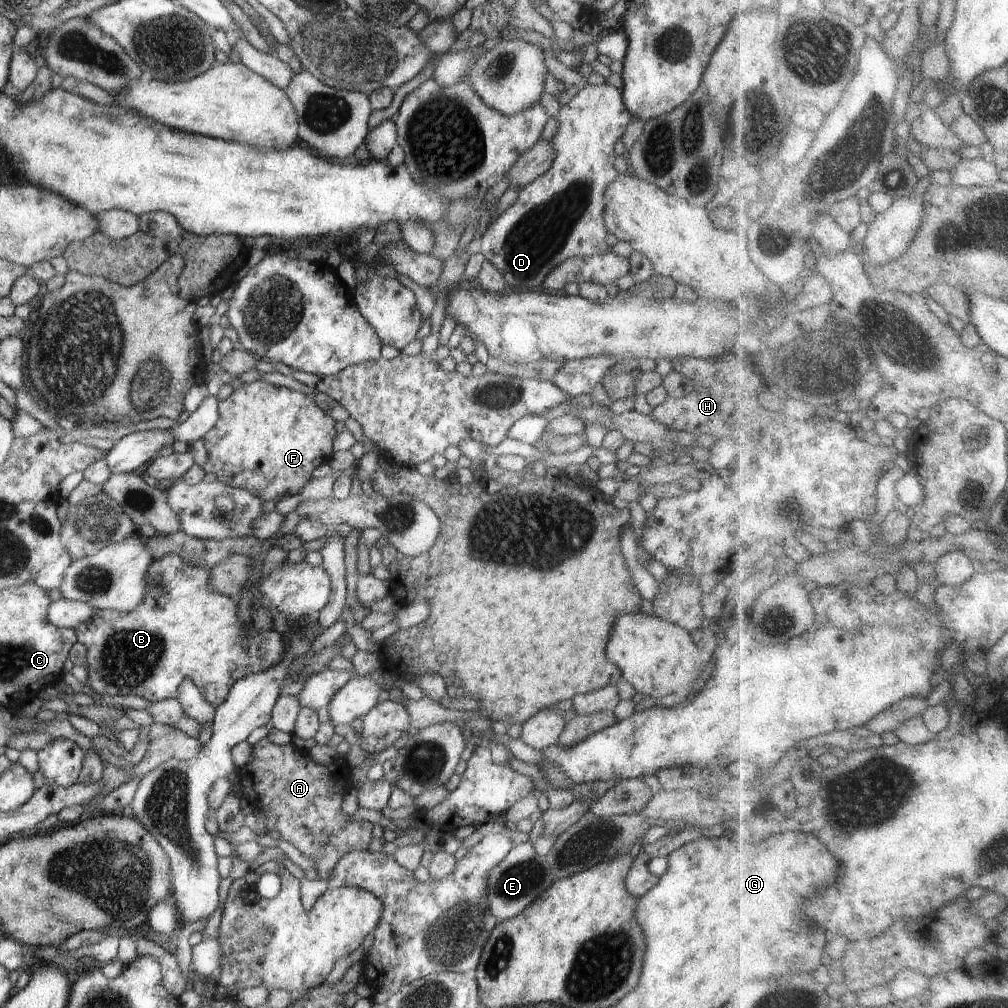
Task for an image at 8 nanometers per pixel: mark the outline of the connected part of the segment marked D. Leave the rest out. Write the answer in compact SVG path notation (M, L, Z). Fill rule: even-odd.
M603 83L580 87L570 102L561 106L556 118L560 126L551 139L555 156L550 168L528 186L521 188L516 202L491 222L481 236L481 253L486 261L491 262L504 275L509 289L541 290L546 275L566 258L586 258L611 252L611 246L606 242L609 230L604 222L604 193L618 178L619 174L614 167L617 157L614 146L633 116L626 108L620 90Z

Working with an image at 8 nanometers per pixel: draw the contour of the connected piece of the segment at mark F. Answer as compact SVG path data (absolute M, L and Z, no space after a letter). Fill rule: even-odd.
M258 380L246 383L243 387L234 390L226 400L219 402L218 410L220 418L218 418L216 424L208 430L201 439L192 442L187 451L192 455L194 465L203 468L206 473L214 472L218 481L224 482L224 484L228 484L228 486L232 486L232 488L248 490L248 492L252 492L254 496L258 496L258 498L264 502L270 500L278 501L288 496L298 495L298 492L304 488L304 484L310 480L312 471L321 464L328 463L332 453L335 451L332 444L334 438L336 438L336 435L339 433L334 427L335 421L330 416L326 415L326 413L324 414L320 407L314 402L313 397L302 394L301 392L296 392L282 386L274 386L268 382Z

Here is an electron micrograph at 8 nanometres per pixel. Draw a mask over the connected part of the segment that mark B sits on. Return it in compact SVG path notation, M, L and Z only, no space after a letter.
M168 554L168 556L163 556L161 559L155 559L152 562L152 566L148 566L147 592L144 592L144 598L140 600L140 604L138 604L136 608L130 611L97 609L90 620L86 620L82 622L82 624L76 624L74 632L76 632L77 640L86 647L86 662L88 662L87 684L90 688L100 694L100 696L129 696L133 694L146 698L150 702L160 702L166 698L176 698L176 696L178 696L178 686L180 686L184 680L188 679L196 684L196 688L200 690L200 694L204 696L204 700L207 700L212 706L217 707L226 700L227 693L238 679L244 678L249 674L256 674L257 672L268 670L271 666L278 664L278 662L284 658L284 652L286 652L283 635L274 631L274 629L257 632L256 629L252 627L252 623L249 624L249 627L242 626L242 622L240 622L240 618L238 618L237 598L214 592L214 590L212 590L212 584L210 584L208 580L210 580L210 570L207 568L198 568L196 565L184 562L180 556Z

